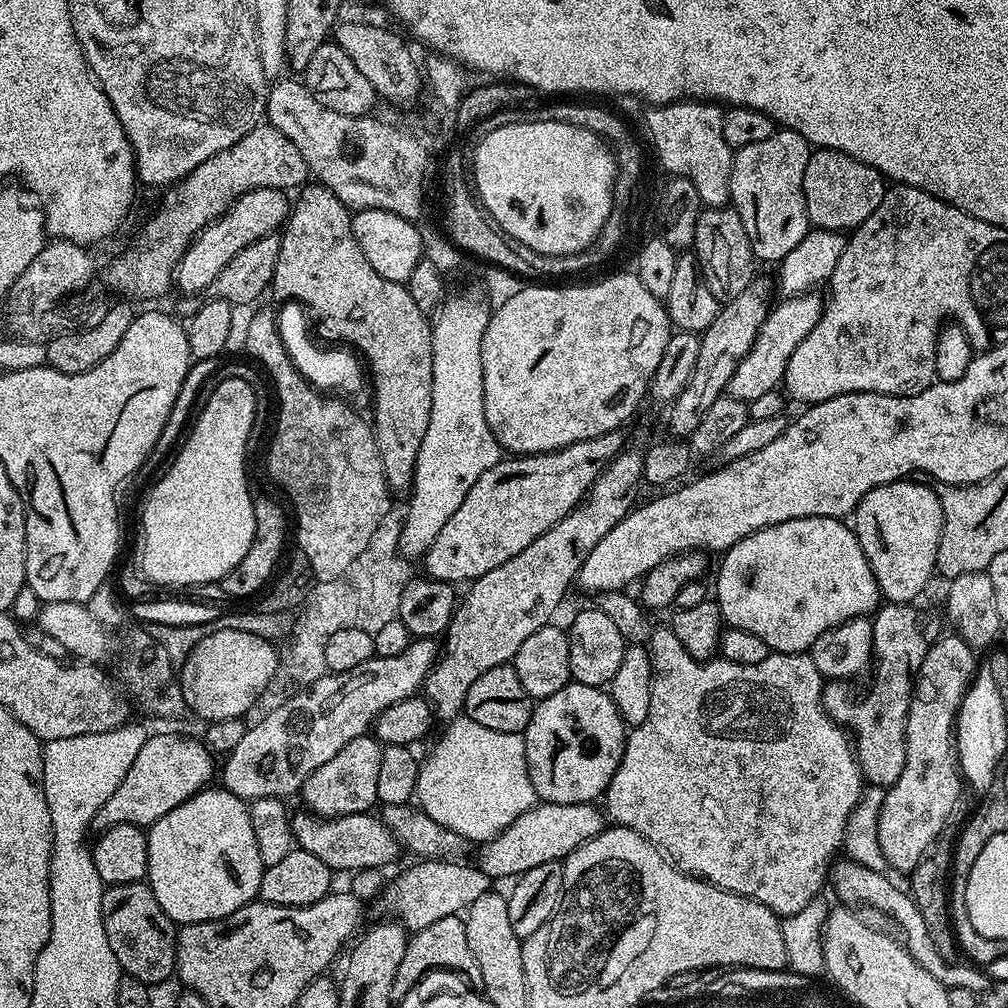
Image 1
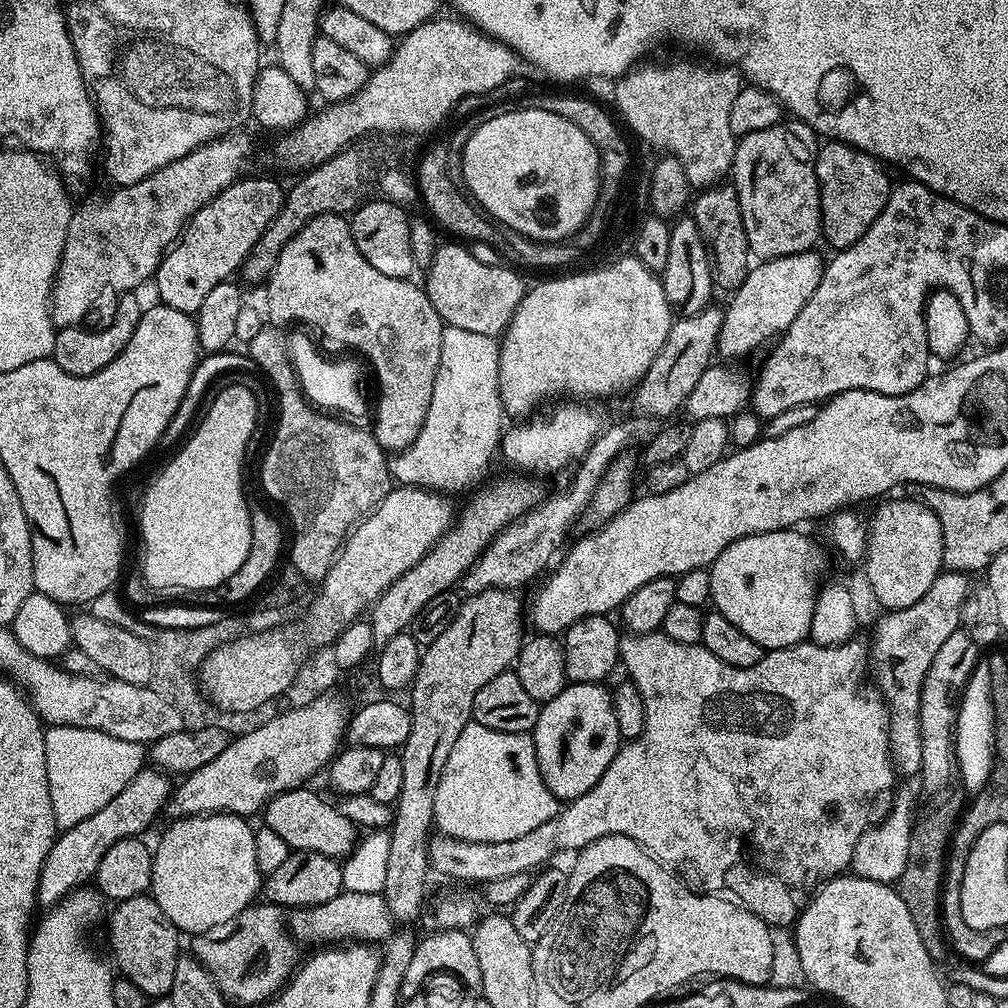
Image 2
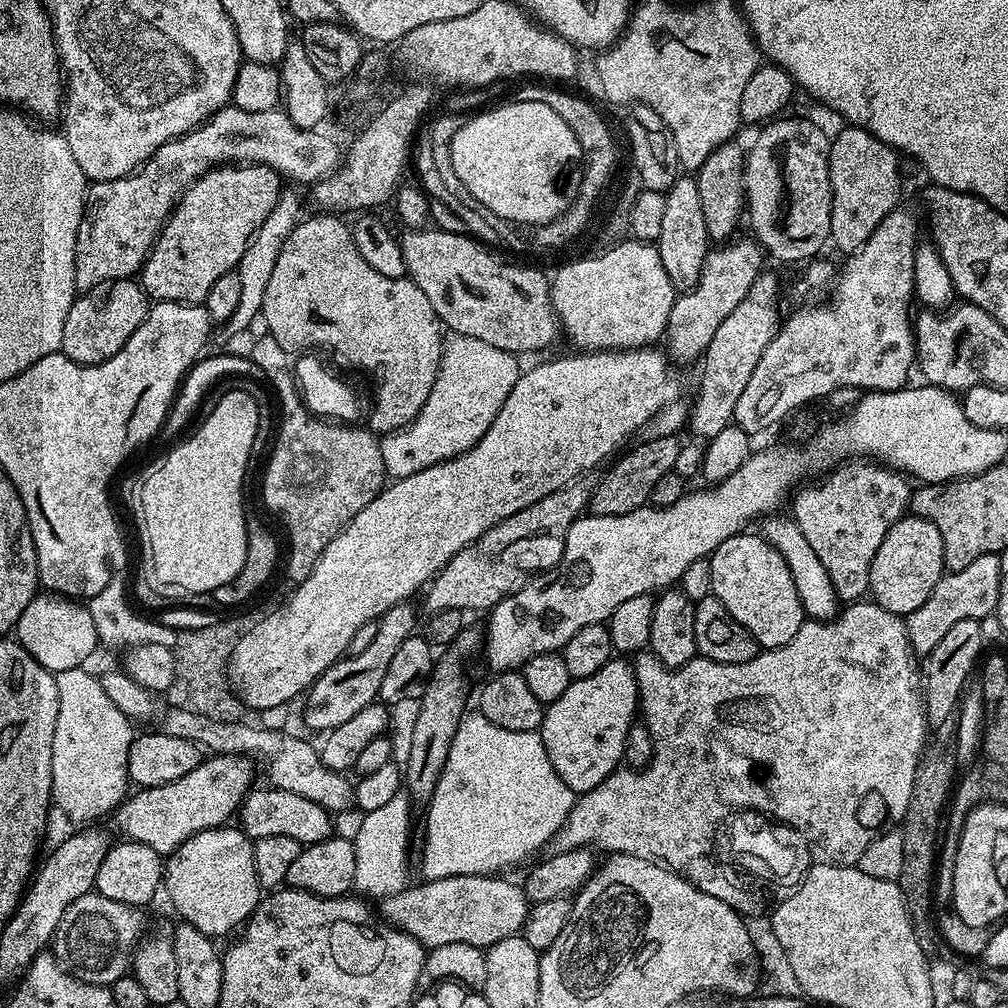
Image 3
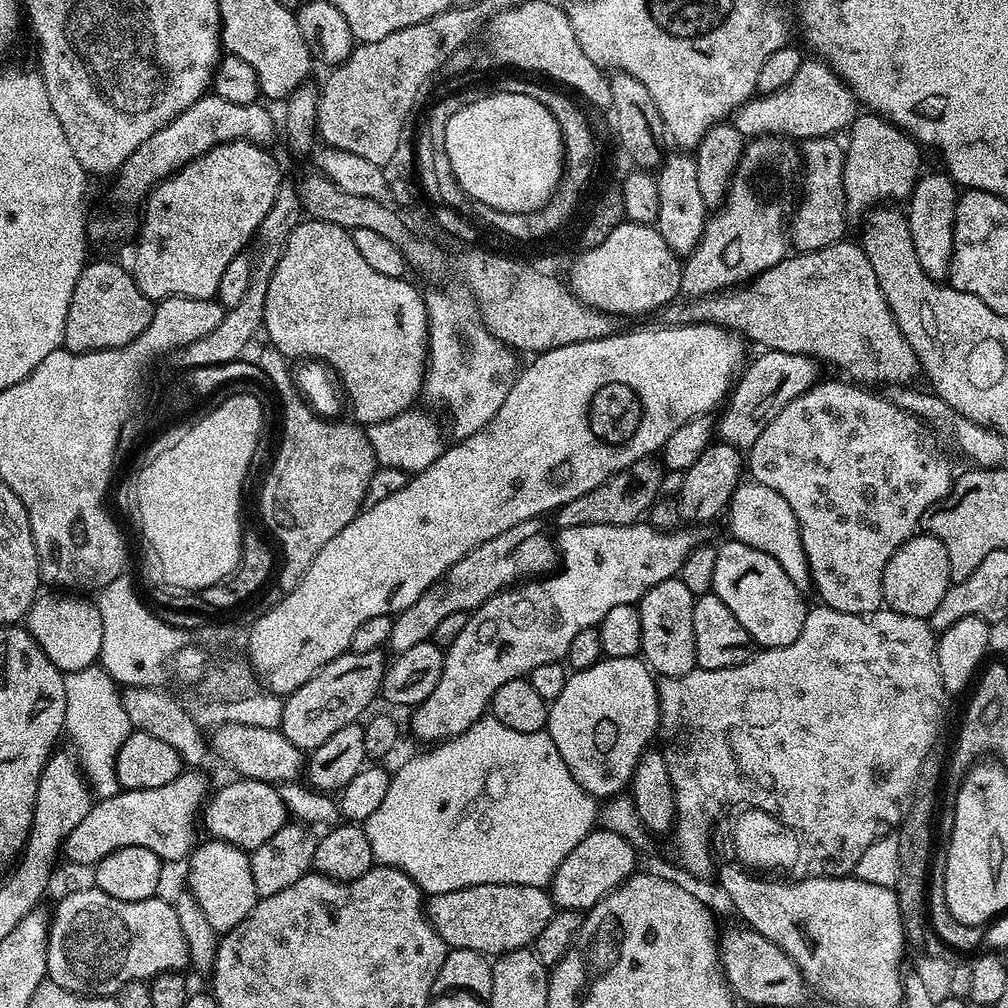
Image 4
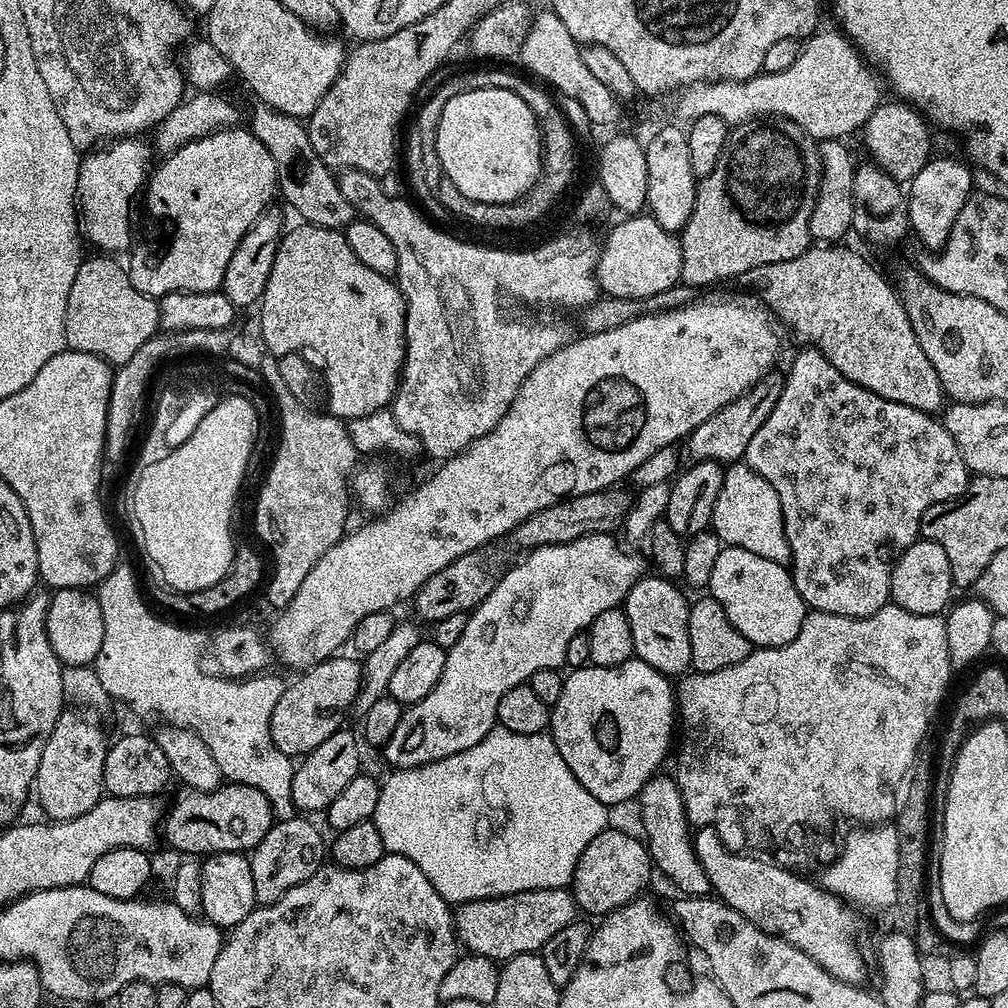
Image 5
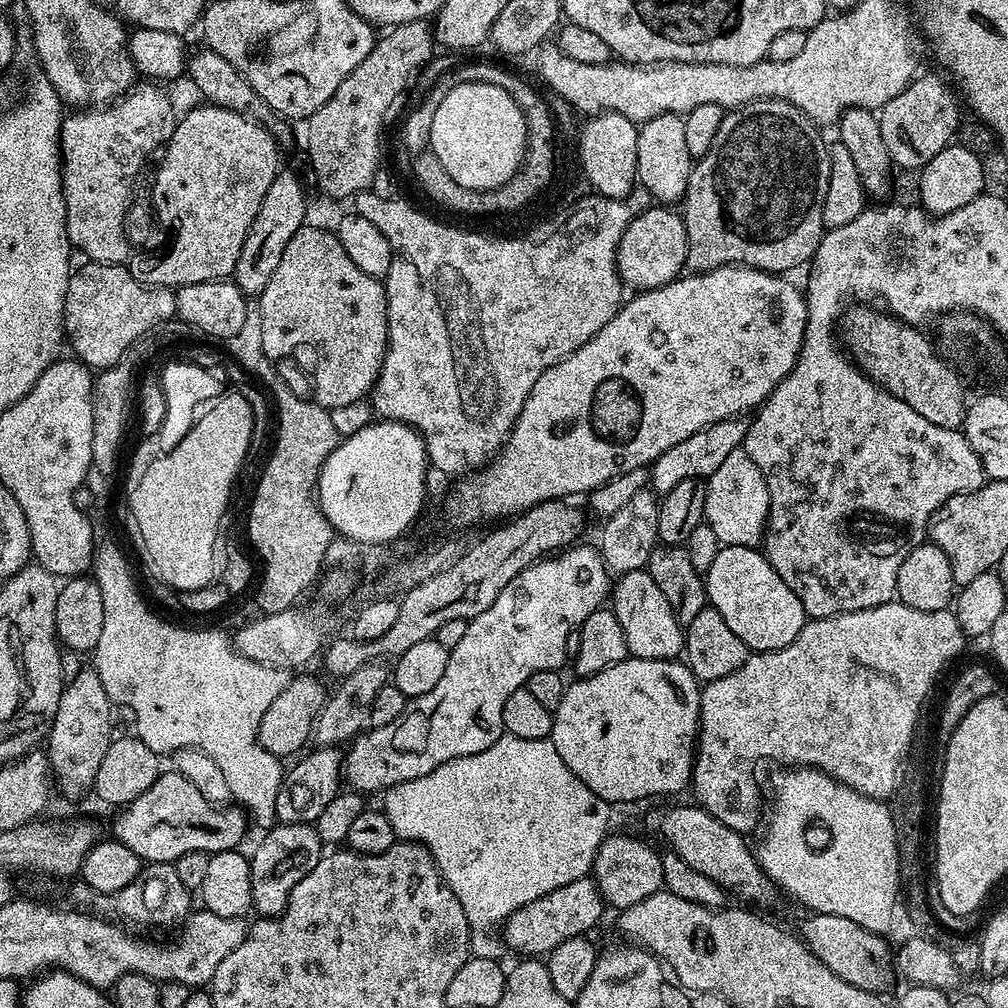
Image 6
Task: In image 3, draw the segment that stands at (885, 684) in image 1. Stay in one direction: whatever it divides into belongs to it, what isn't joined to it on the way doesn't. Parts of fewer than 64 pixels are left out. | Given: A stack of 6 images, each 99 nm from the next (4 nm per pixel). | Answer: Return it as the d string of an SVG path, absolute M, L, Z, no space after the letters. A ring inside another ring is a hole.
M982 554L982 558L970 562L970 566L966 566L966 570L948 572L941 576L938 586L934 586L930 598L926 598L926 602L922 602L922 606L911 612L906 618L908 641L913 653L917 657L927 658L934 650L934 646L938 646L938 642L942 642L942 637L957 622L982 621L987 616L993 615L998 602L999 585L1000 558L997 554Z

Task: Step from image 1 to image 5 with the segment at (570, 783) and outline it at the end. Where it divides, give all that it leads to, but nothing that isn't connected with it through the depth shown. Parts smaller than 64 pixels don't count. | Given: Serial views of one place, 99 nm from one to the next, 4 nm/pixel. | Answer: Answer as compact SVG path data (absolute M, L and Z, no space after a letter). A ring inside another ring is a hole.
M635 658L613 668L585 666L571 669L565 675L558 702L550 708L550 735L558 746L558 754L562 754L574 778L578 778L598 802L609 806L623 800L635 801L648 779L661 771L660 763L667 758L668 747L671 744L673 747L677 724L678 696L673 681L654 670L654 666Z

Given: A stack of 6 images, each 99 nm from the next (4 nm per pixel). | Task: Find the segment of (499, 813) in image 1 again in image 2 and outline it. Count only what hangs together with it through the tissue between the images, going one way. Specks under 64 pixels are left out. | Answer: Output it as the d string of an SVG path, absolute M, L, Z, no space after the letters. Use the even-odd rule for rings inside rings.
M470 722L458 734L458 742L446 758L438 794L434 794L434 824L443 835L466 842L510 842L538 830L538 826L554 819L557 811L558 801L546 786L542 770L538 770L538 754L529 733L490 730L490 726Z

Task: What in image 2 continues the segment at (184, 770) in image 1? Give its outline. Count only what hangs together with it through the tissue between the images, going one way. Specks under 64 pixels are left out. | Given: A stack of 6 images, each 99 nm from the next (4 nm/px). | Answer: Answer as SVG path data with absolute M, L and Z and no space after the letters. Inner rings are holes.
M145 766L125 786L120 794L111 798L110 802L85 821L78 822L76 828L61 831L56 837L50 854L46 854L42 874L36 891L37 905L53 906L65 896L87 885L98 870L98 862L102 862L106 850L114 846L114 842L122 842L131 836L140 838L144 831L167 809L168 801L174 791L173 781L167 771Z

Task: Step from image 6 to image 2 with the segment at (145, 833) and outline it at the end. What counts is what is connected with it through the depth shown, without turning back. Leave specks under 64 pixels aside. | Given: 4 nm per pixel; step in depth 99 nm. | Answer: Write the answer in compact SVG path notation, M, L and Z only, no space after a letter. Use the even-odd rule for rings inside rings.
M308 786L291 788L282 794L278 794L273 800L269 800L262 809L263 823L270 830L274 830L274 834L278 834L278 838L282 838L282 842L286 842L289 849L298 852L317 852L318 854L326 854L327 856L337 858L347 857L348 853L358 843L358 829L356 825L350 822L350 818L342 815L335 803L327 804L318 793L311 792L310 789L311 787Z

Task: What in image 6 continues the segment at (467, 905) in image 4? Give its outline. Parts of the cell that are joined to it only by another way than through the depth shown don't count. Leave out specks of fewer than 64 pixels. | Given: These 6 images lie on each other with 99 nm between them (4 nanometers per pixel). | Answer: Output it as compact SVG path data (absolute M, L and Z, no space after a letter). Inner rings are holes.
M586 875L566 886L558 886L558 890L550 890L550 894L514 910L502 925L502 940L514 951L524 952L520 954L525 957L540 958L552 952L554 946L566 942L566 938L591 933L591 928L603 918L604 910L606 903L599 887L591 875Z

